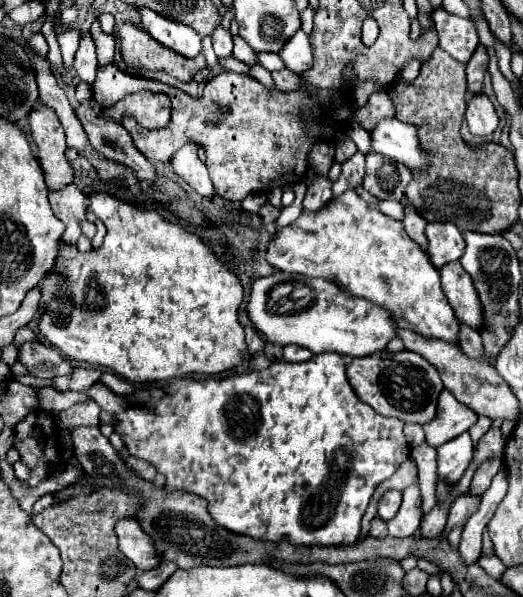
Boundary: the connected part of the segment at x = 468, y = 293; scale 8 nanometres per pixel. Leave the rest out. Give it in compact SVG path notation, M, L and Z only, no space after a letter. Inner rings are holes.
M449 262L441 268L441 286L457 320L481 332L485 326L483 304L471 276L463 270L459 262Z

